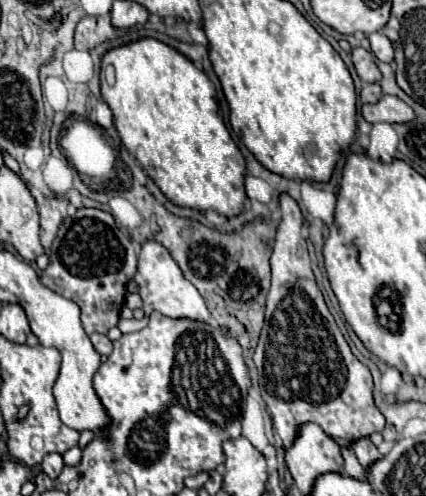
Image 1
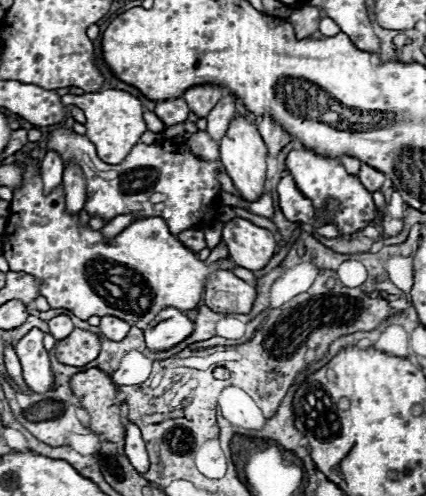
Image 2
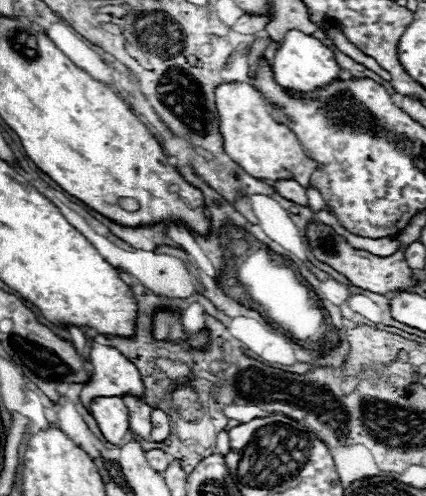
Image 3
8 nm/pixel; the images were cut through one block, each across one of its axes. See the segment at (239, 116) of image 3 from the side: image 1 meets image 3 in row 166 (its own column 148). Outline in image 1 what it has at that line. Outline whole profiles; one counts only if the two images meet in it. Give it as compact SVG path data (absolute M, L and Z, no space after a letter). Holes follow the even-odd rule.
M154 240L142 244L140 258L138 258L138 272L136 272L134 280L140 286L140 296L144 300L142 310L146 312L146 316L148 316L148 312L158 310L160 314L164 314L168 318L188 318L188 320L196 320L196 322L210 320L210 312L208 312L202 296L196 292L194 284L184 278L184 274L180 272L180 266L172 260L172 256L168 254L168 250L162 244L158 244Z

